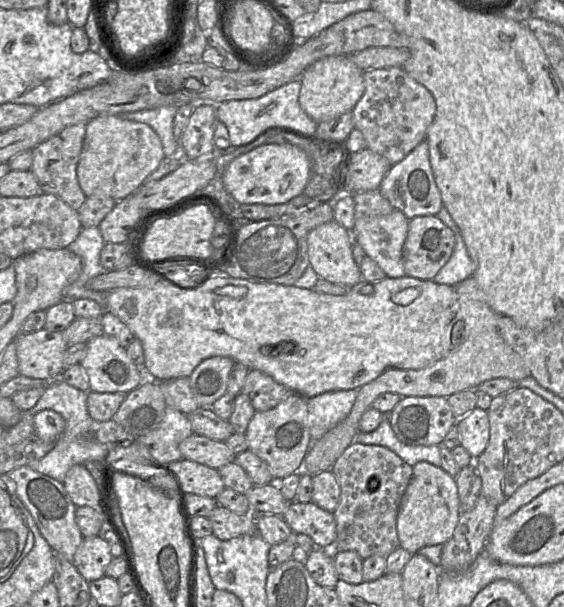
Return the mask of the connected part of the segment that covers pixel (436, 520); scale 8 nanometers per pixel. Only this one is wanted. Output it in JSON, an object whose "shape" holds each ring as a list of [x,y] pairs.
{"shape":[[[426,461],[413,466],[412,478],[404,492],[397,516],[397,534],[400,547],[412,555],[426,546],[443,545],[457,526],[461,514],[456,479],[442,467]]]}

